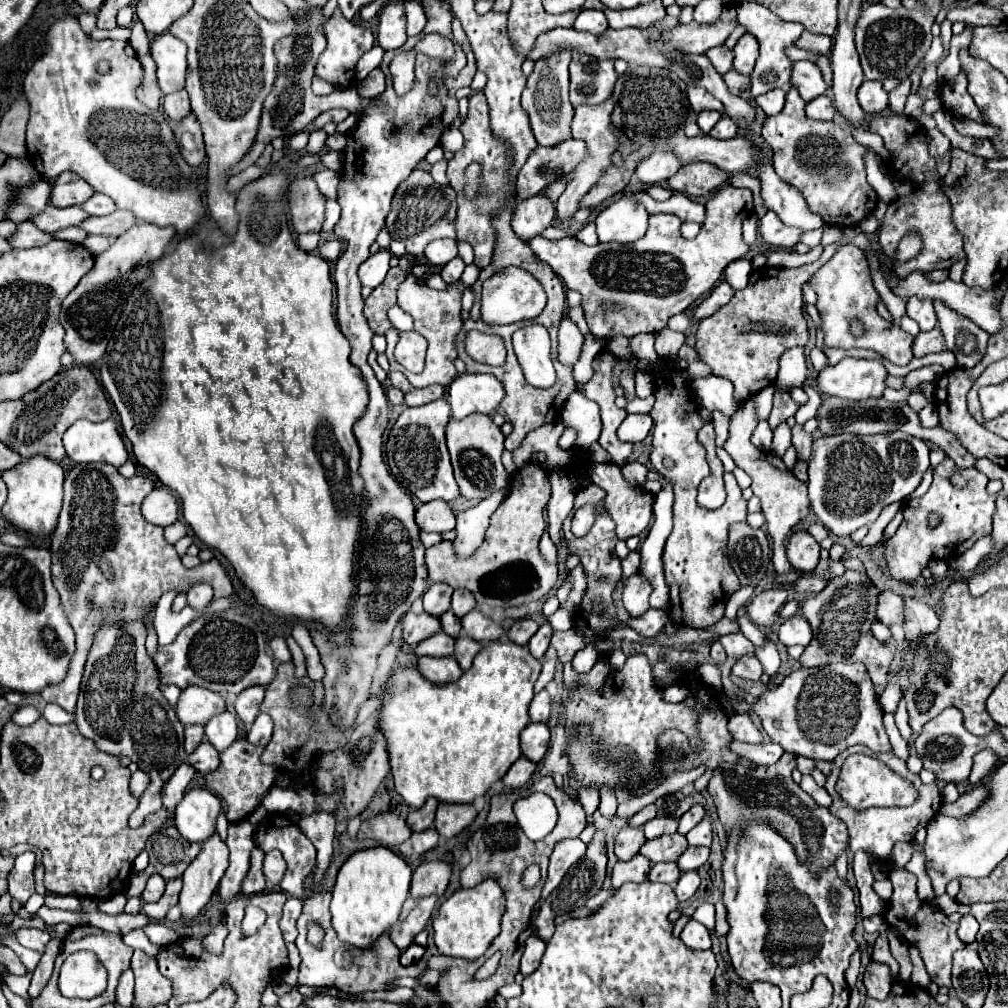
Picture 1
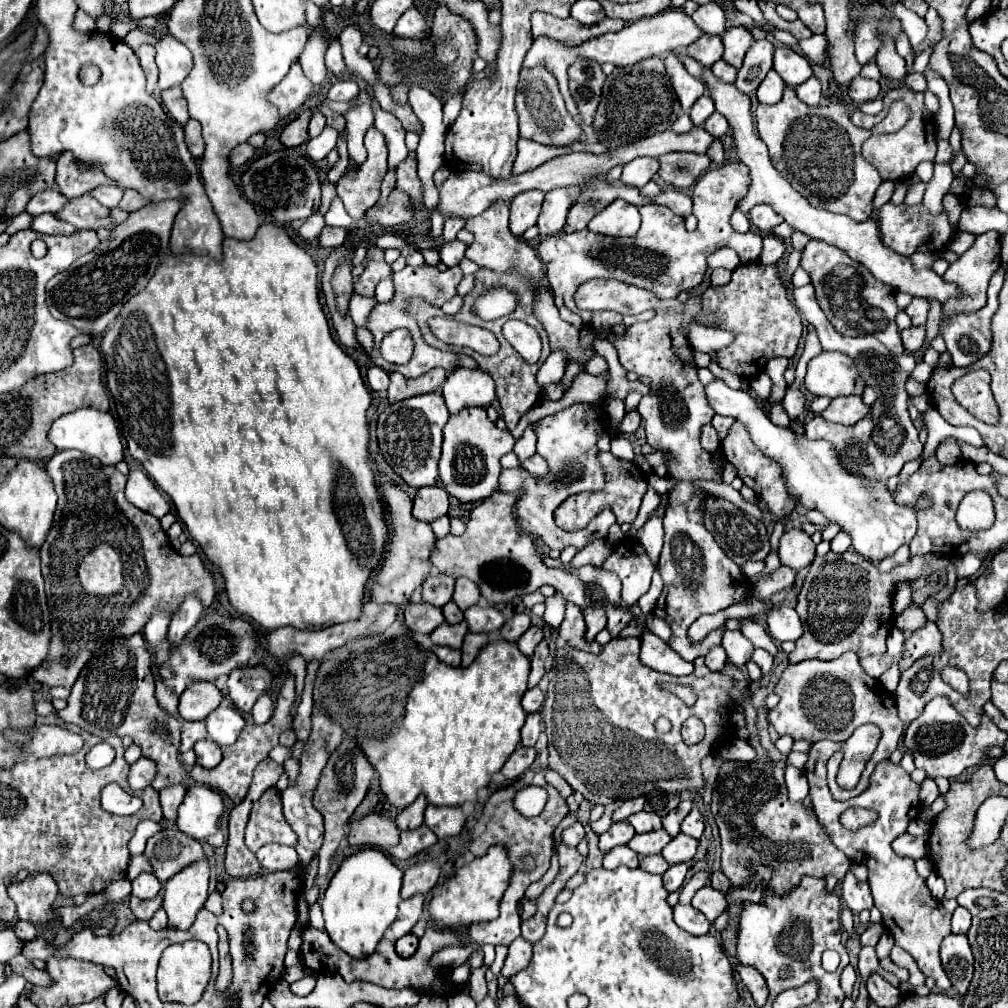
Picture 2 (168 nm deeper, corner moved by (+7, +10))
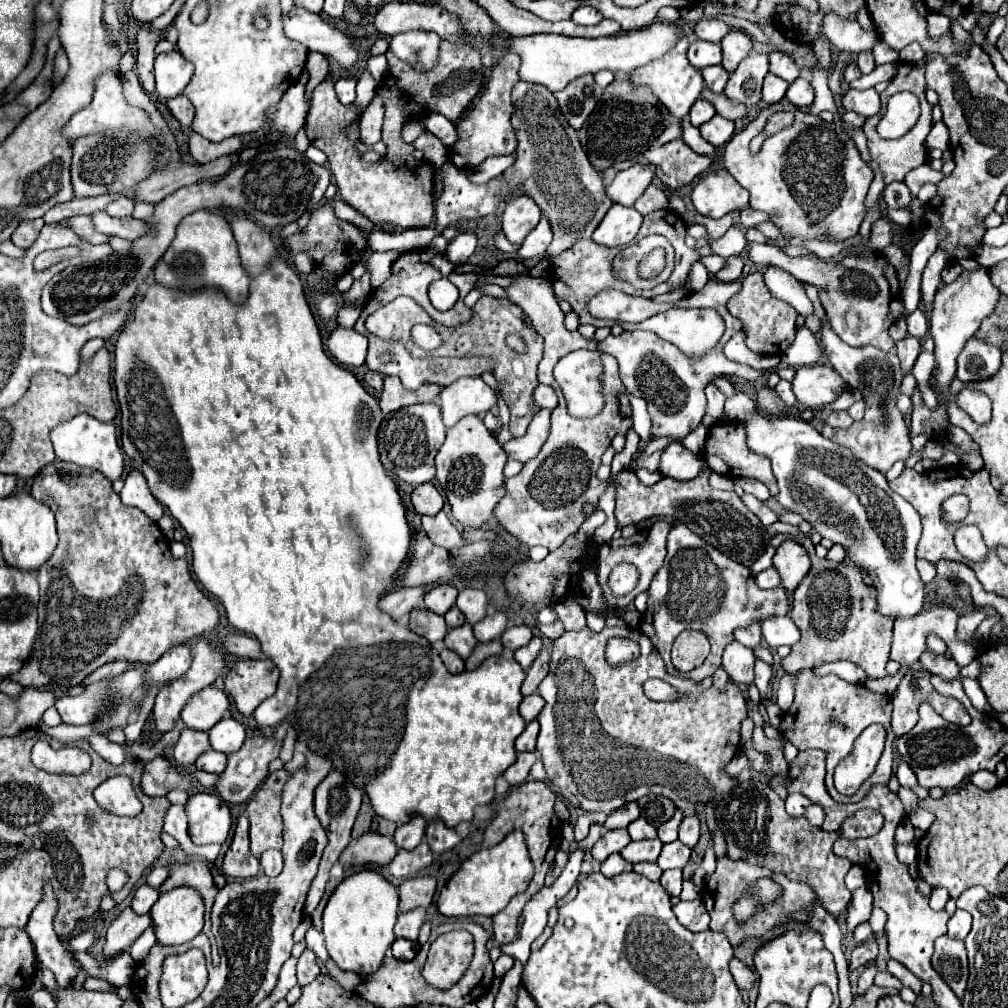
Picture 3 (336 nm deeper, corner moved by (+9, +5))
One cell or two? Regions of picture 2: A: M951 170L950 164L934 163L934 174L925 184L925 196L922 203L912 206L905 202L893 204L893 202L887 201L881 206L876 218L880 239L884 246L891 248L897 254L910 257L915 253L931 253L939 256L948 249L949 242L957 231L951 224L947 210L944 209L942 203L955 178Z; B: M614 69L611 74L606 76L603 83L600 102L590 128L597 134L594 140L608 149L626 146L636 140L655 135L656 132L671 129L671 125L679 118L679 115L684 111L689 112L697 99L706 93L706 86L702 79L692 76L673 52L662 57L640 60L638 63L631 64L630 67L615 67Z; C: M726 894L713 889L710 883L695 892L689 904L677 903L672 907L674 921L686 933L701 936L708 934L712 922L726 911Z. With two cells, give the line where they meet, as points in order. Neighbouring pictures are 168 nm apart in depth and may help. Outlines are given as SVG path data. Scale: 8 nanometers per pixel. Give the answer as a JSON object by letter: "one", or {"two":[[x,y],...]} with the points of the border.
{"A":{"two":[[922,202],[933,212],[943,209]]},"B":{"two":[[664,56],[663,62],[666,72],[670,77],[671,87],[683,111]]},"C":{"two":[[690,902],[700,911],[711,922]]}}

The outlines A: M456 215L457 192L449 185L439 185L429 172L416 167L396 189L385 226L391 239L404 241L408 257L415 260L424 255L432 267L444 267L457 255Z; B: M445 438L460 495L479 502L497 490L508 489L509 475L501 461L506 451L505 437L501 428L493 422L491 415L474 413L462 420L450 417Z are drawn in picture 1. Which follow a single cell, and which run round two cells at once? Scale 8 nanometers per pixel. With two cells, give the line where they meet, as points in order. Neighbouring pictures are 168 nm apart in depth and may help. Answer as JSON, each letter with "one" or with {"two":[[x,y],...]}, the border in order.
{"A":{"two":[[456,239],[434,239],[424,249],[423,254]]},"B":"one"}

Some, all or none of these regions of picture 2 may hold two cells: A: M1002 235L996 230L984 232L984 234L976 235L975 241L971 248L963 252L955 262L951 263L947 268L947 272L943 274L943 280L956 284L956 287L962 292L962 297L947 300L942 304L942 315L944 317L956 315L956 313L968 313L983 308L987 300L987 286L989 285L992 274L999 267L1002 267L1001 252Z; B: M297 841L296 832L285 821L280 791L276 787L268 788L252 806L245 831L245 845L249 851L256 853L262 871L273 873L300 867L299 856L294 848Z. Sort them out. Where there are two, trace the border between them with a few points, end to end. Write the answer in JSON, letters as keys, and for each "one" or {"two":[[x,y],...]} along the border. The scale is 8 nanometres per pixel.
{"A":"one","B":{"two":[[293,847],[269,842],[265,843],[256,853]]}}

